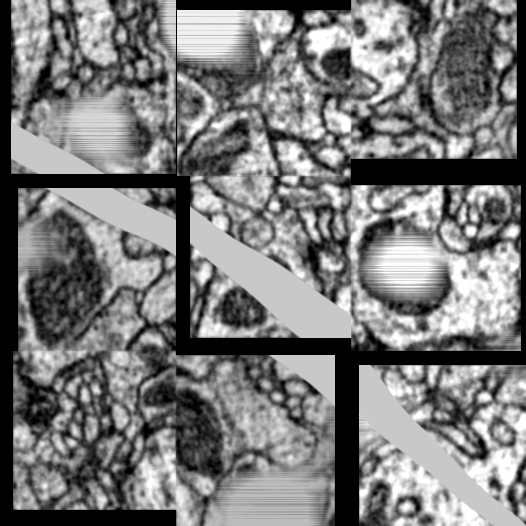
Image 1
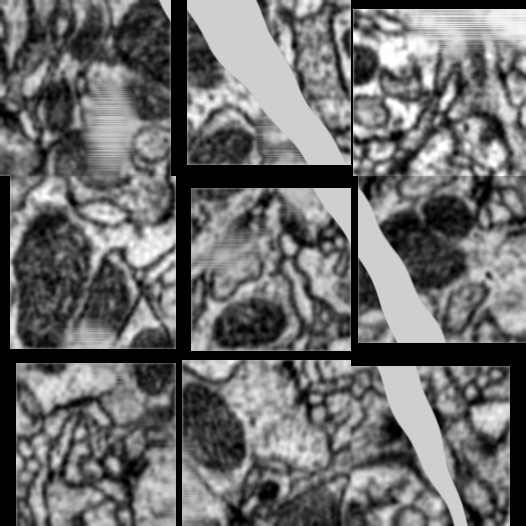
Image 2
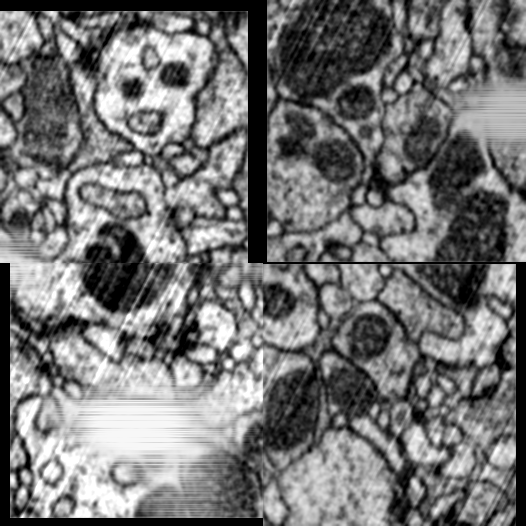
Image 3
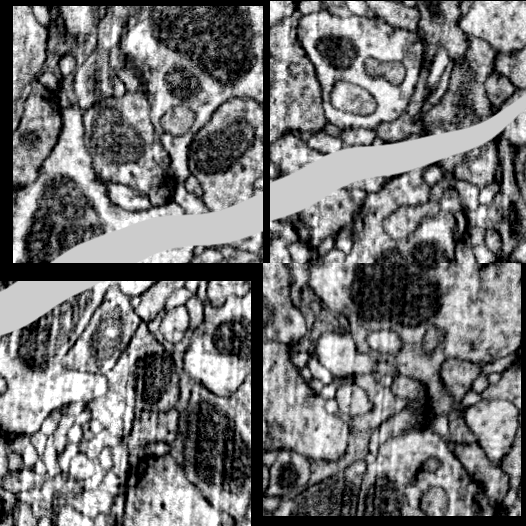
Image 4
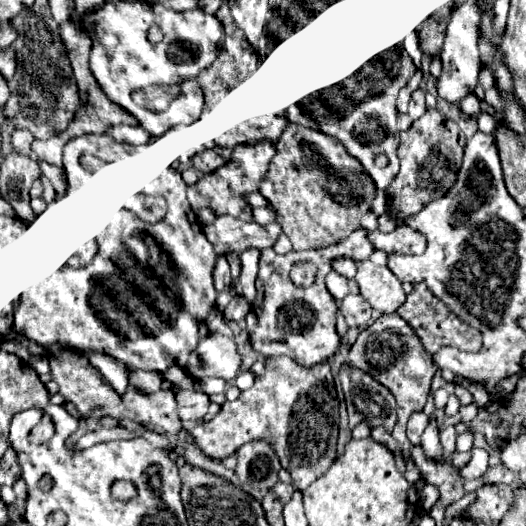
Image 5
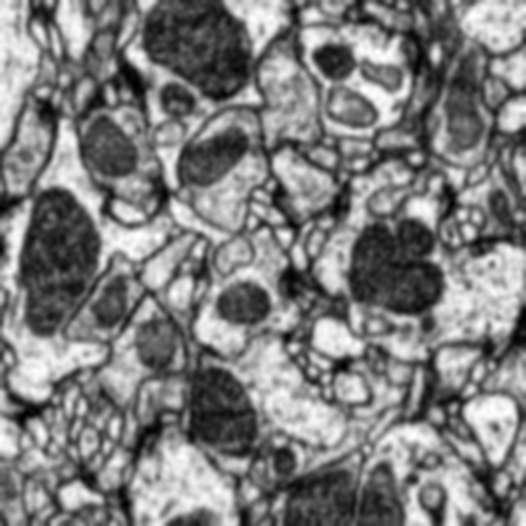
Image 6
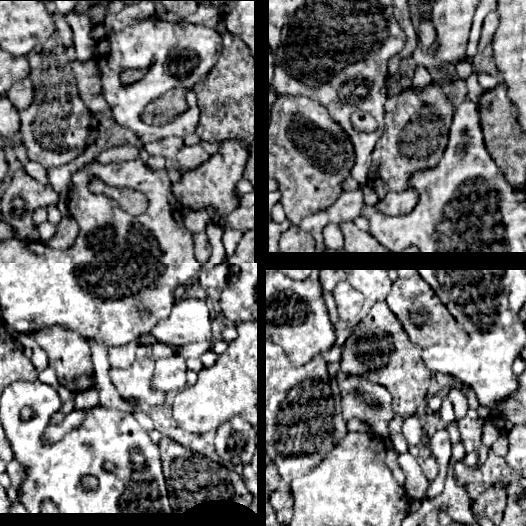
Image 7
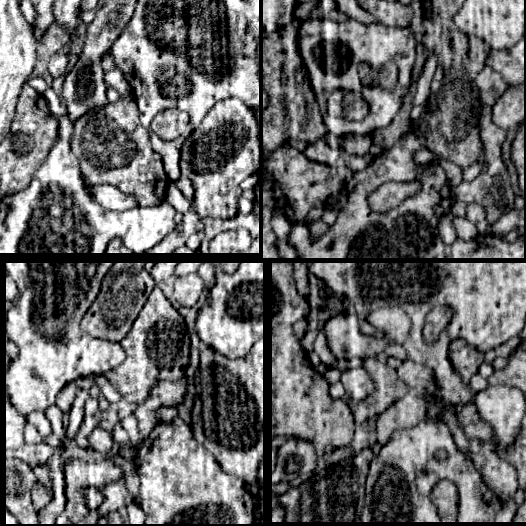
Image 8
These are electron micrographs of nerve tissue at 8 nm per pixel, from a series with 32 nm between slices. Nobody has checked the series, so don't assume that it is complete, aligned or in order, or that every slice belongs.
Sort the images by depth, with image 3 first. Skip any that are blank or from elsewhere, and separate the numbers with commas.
3, 5, 1, 7, 6, 4, 8, 2

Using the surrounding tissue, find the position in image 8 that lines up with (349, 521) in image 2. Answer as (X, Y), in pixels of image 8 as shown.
(374, 495)

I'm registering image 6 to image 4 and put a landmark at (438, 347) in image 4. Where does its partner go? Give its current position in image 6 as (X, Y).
(434, 333)

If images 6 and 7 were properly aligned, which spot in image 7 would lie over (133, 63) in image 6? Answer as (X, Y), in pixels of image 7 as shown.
(397, 52)

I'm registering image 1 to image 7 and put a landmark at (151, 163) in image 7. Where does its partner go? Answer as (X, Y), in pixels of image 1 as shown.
(362, 136)

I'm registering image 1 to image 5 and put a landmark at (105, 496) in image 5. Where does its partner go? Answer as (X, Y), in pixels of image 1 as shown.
(425, 513)

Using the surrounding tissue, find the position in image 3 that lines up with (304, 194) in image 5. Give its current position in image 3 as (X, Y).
(294, 172)

